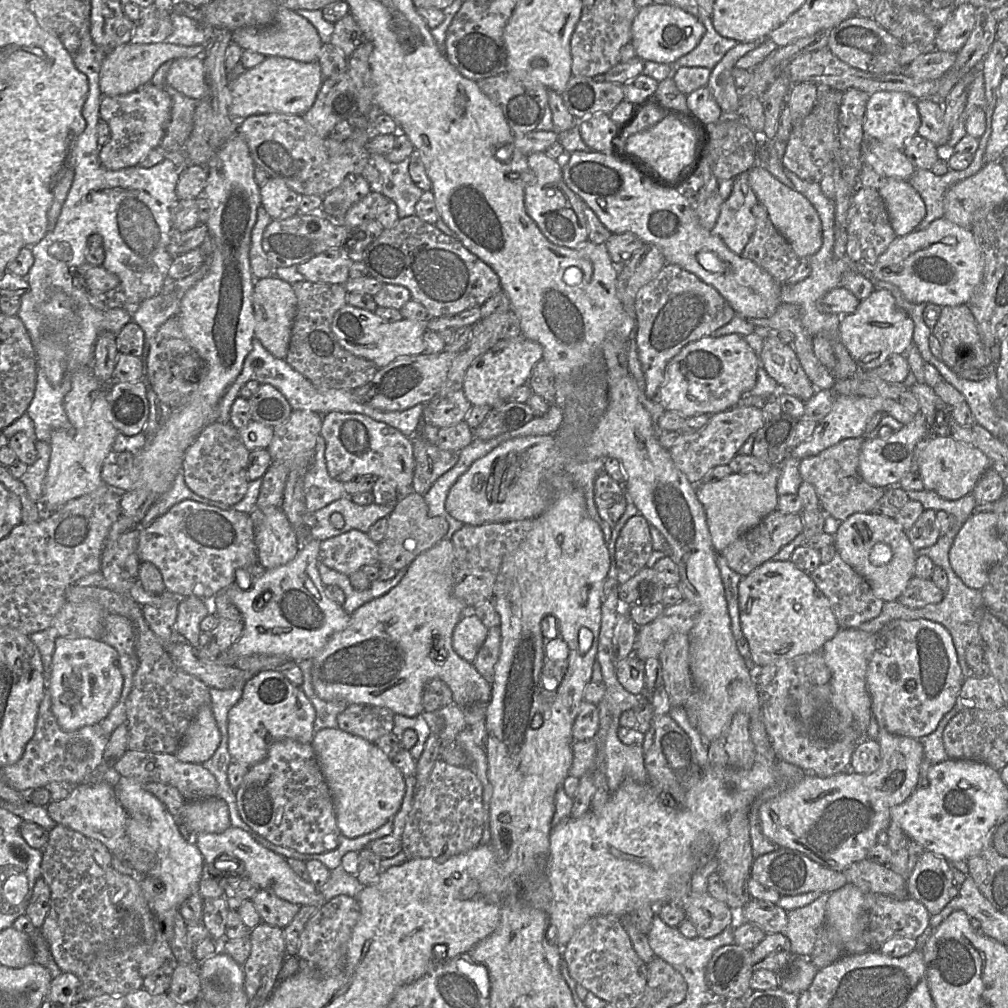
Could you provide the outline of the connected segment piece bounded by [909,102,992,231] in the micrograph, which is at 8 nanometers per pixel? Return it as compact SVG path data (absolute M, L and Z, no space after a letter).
M988 102L985 114L985 132L979 138L979 145L974 154L973 161L965 170L957 171L949 169L946 174L939 176L935 175L931 170L916 168L911 175L909 182L922 197L926 208L923 220L915 227L914 231L924 230L935 219L944 217L944 199L950 187L974 175L984 165L985 150L992 132L992 119L990 121Z

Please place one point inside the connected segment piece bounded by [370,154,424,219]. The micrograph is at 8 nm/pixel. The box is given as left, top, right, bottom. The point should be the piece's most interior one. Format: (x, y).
(397, 185)

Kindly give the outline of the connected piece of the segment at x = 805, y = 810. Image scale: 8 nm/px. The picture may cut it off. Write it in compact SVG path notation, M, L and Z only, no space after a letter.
M879 729L877 742L882 763L873 773L857 774L847 771L822 778L806 775L796 785L764 801L759 807L762 833L779 848L799 851L813 861L837 872L852 863L867 859L870 849L877 844L877 836L891 823L891 809L906 801L919 785L919 770L924 759L924 748L918 739L894 735Z

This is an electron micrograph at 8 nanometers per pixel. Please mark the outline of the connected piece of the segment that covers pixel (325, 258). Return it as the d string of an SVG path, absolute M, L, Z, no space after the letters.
M339 247L297 265L297 270L310 282L344 285L349 279L352 263L348 251L344 247Z

